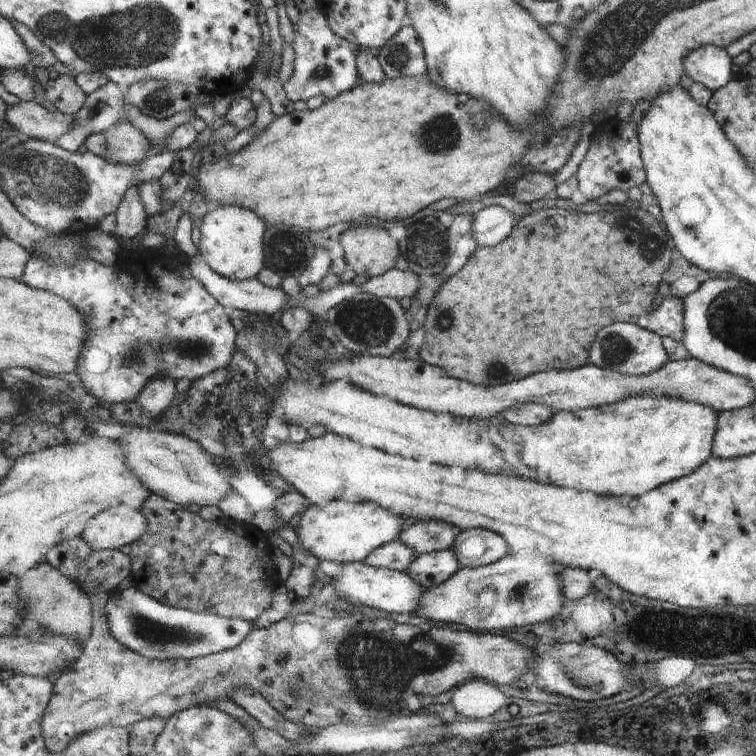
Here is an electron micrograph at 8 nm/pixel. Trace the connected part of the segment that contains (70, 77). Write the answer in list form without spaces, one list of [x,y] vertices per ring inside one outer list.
[[[75,72],[50,80],[44,89],[45,100],[67,115],[79,113],[87,104],[87,91],[80,86]]]

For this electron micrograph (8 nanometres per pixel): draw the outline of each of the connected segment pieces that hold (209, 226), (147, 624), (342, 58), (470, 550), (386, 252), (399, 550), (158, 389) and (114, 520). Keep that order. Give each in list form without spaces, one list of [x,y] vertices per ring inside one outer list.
[[[212,202],[200,225],[202,232],[199,254],[220,274],[232,280],[257,278],[264,269],[263,238],[267,223],[253,210],[236,205],[220,206]]]
[[[129,587],[125,591],[116,591],[110,595],[108,604],[104,607],[108,624],[114,636],[128,648],[151,659],[176,660],[205,657],[221,653],[238,646],[253,629],[251,621],[237,618],[223,618],[216,613],[204,613],[175,607],[149,595],[144,589]]]
[[[318,9],[300,13],[298,23],[293,24],[295,52],[294,71],[290,80],[283,84],[287,97],[294,103],[307,101],[313,96],[334,98],[350,90],[358,80],[356,48],[346,39],[340,38],[328,26],[325,14]]]
[[[486,529],[461,530],[451,548],[462,568],[491,565],[508,554],[503,535]]]
[[[356,224],[341,234],[340,242],[347,266],[356,274],[378,277],[397,265],[398,244],[386,229]]]
[[[396,539],[372,550],[363,562],[376,568],[384,567],[393,571],[404,572],[408,565],[414,562],[415,558],[415,552],[412,552],[404,543]]]
[[[162,375],[150,381],[139,396],[138,402],[144,412],[155,418],[172,406],[176,394],[179,394],[177,380],[172,375]]]
[[[121,504],[116,508],[112,507],[94,517],[83,537],[91,544],[92,550],[118,549],[133,545],[147,533],[149,522],[143,510],[132,508],[130,505]]]

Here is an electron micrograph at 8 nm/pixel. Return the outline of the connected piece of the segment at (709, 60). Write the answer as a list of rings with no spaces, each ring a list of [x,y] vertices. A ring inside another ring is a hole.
[[[699,46],[686,56],[684,70],[687,75],[714,92],[722,88],[735,75],[733,62],[726,49],[719,46]]]

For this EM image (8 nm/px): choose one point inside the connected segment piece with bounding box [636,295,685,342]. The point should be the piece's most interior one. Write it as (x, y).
(667, 320)

